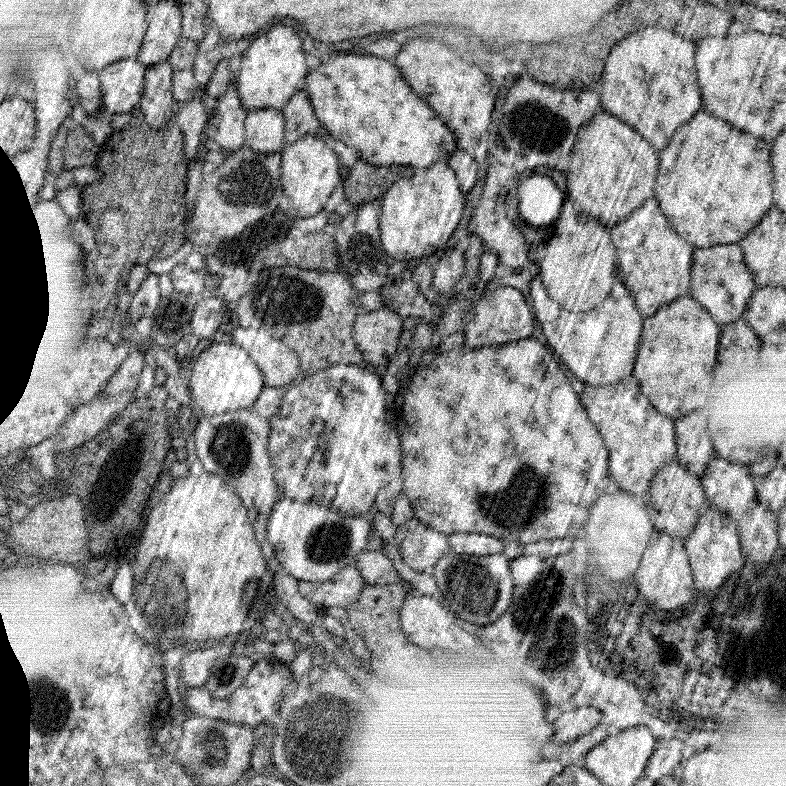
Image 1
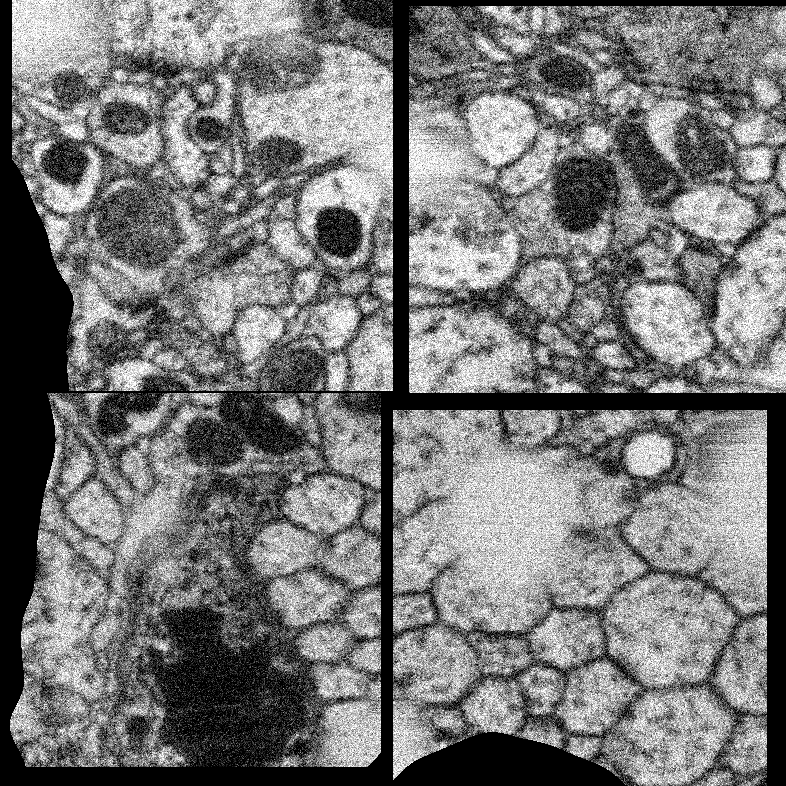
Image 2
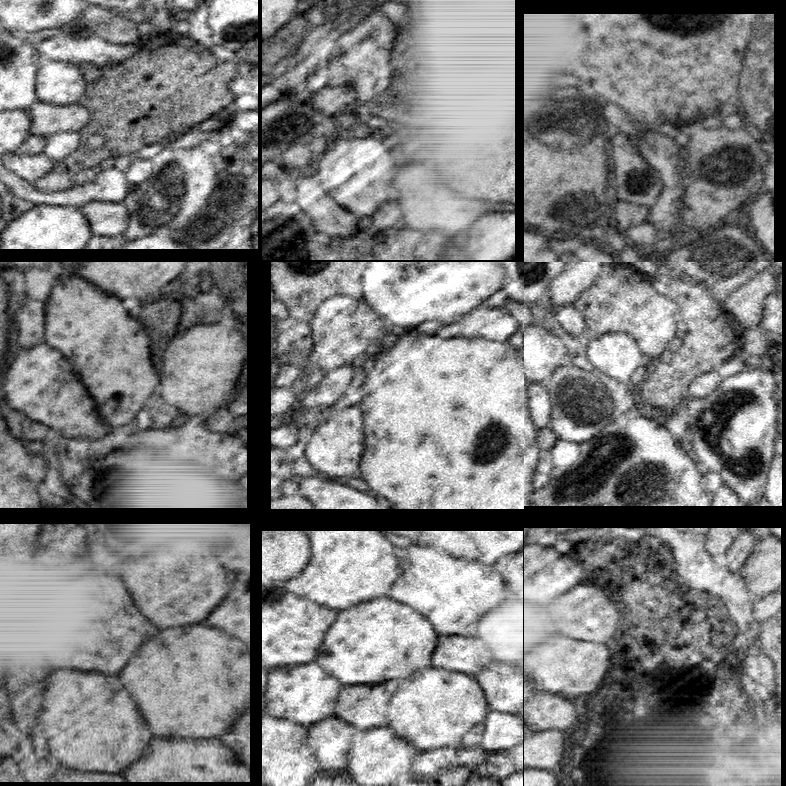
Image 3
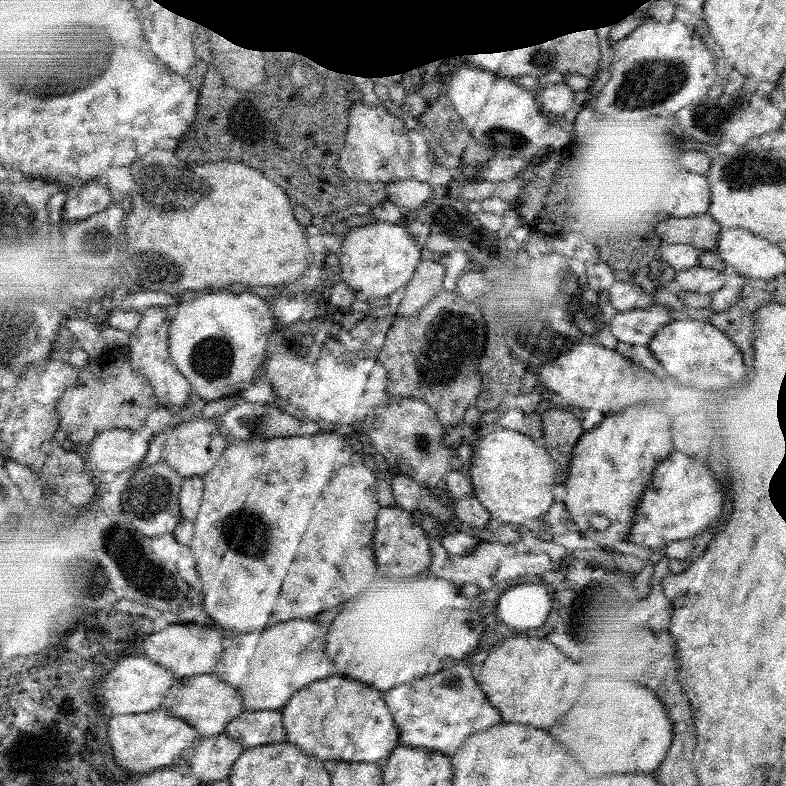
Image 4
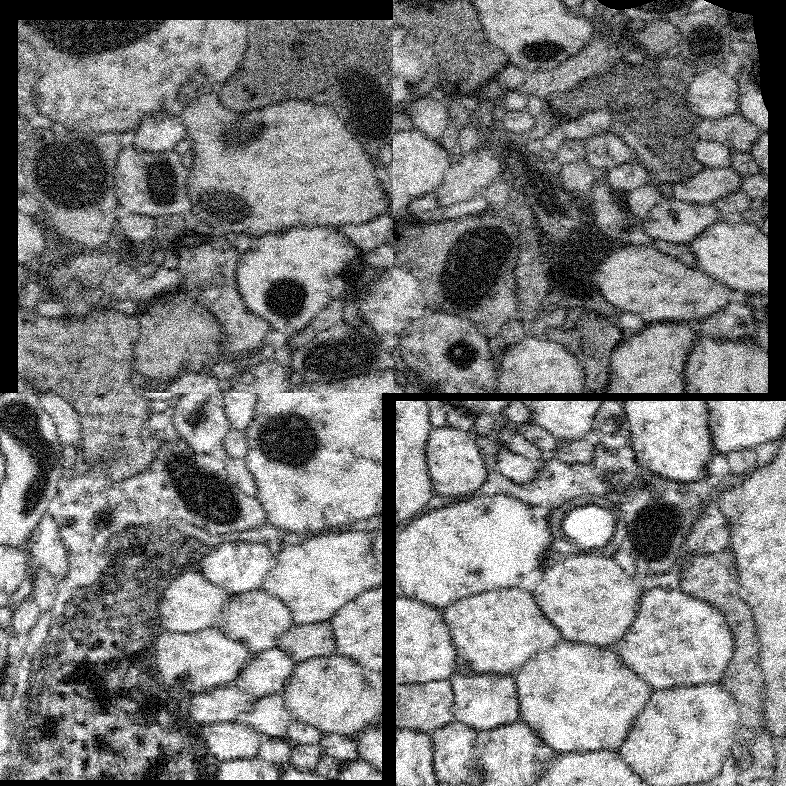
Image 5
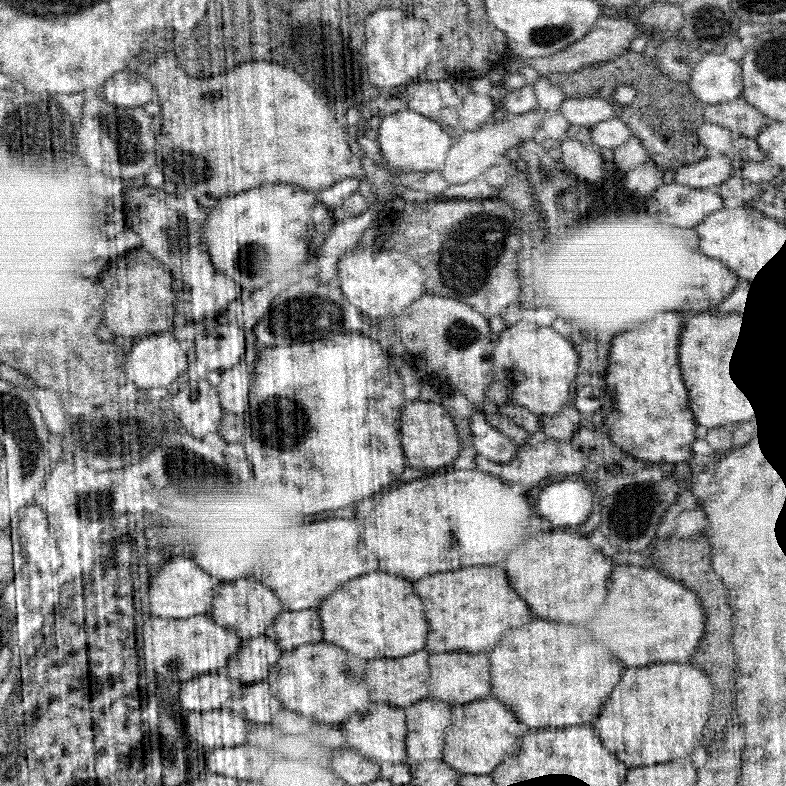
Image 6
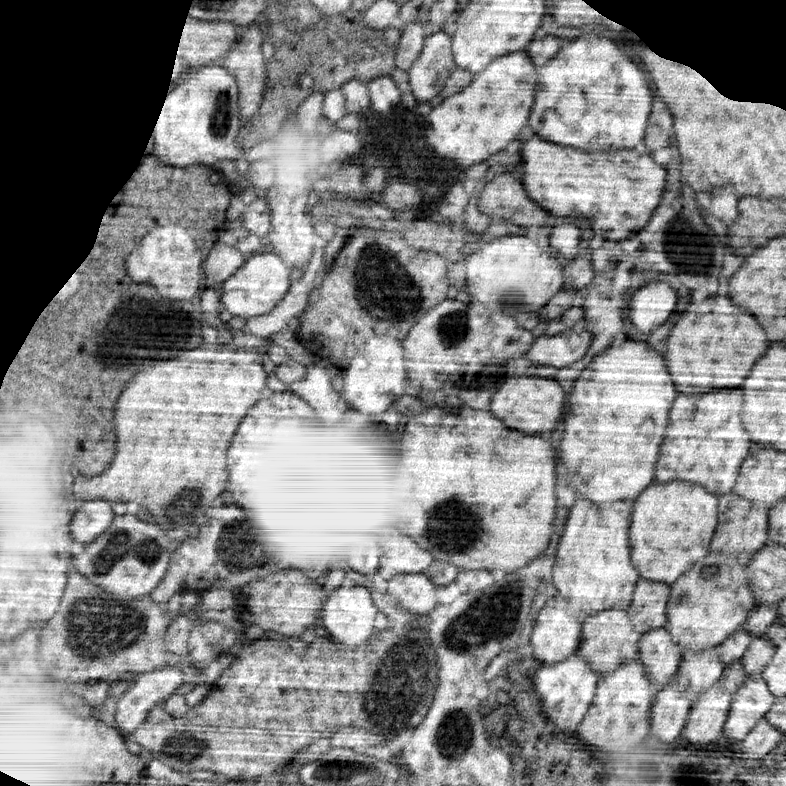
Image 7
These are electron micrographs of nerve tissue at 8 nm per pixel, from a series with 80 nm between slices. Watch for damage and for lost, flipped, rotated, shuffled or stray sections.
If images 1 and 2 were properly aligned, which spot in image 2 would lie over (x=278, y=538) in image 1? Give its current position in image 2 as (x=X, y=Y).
(x=337, y=180)

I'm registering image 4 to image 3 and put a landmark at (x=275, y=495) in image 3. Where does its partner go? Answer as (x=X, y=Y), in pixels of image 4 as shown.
(x=461, y=601)

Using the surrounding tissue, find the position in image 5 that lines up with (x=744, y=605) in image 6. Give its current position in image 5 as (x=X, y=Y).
(x=769, y=628)

